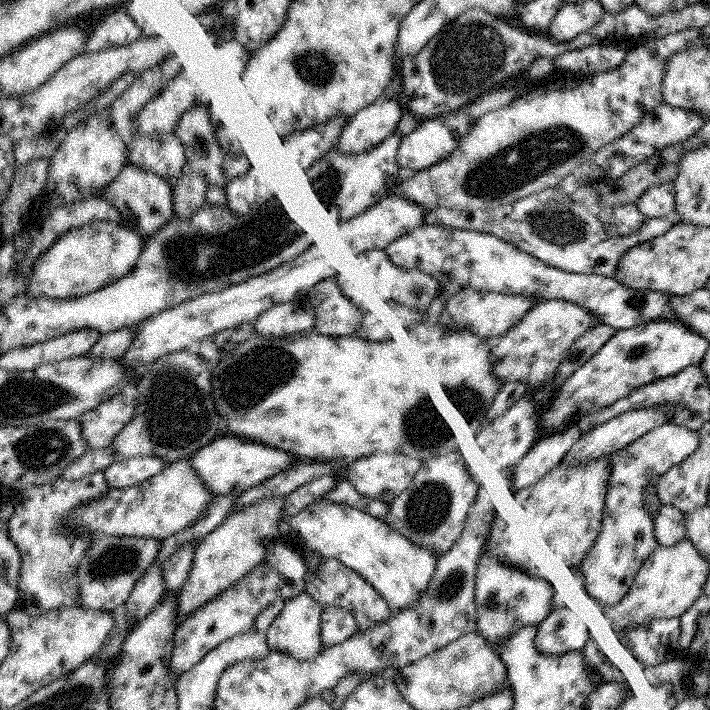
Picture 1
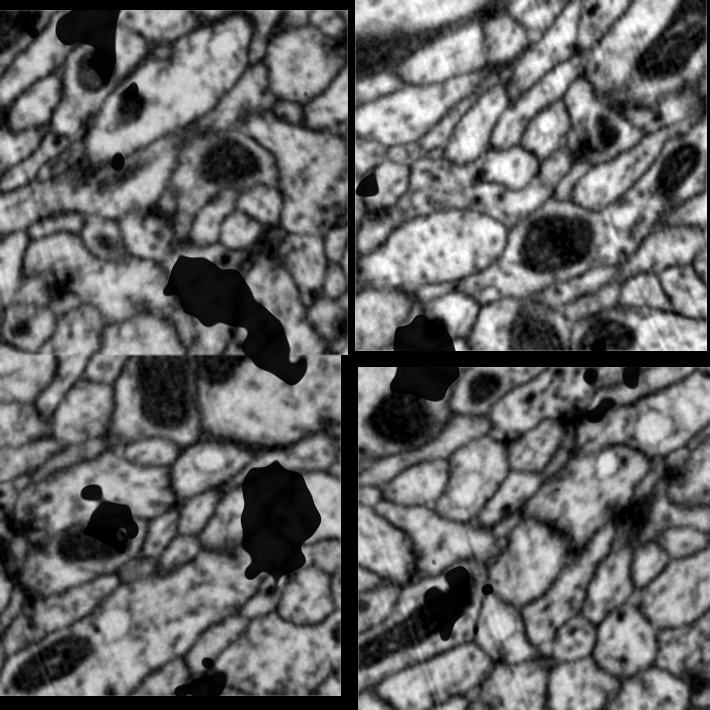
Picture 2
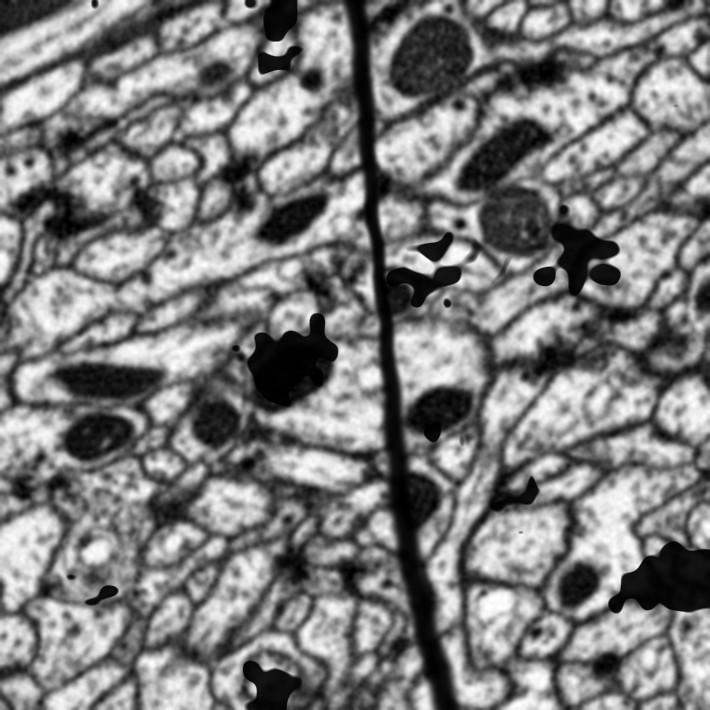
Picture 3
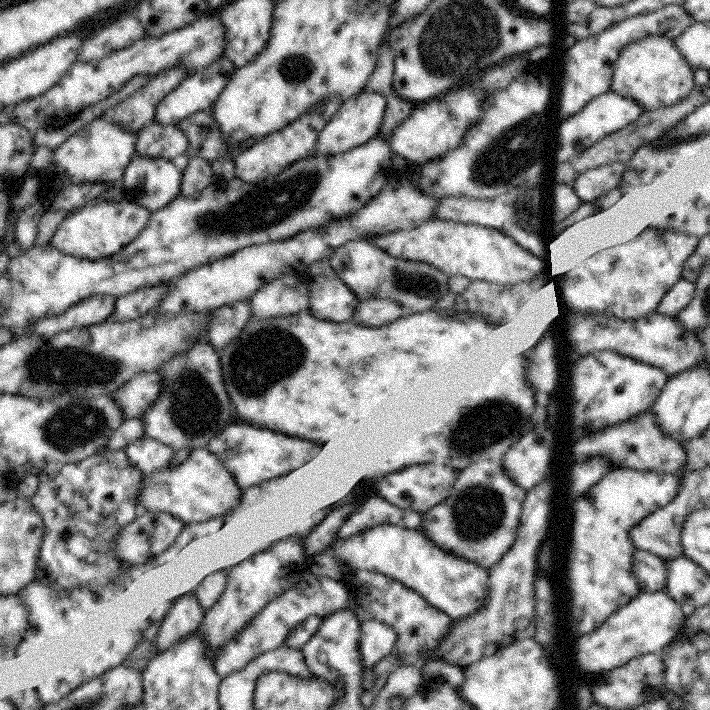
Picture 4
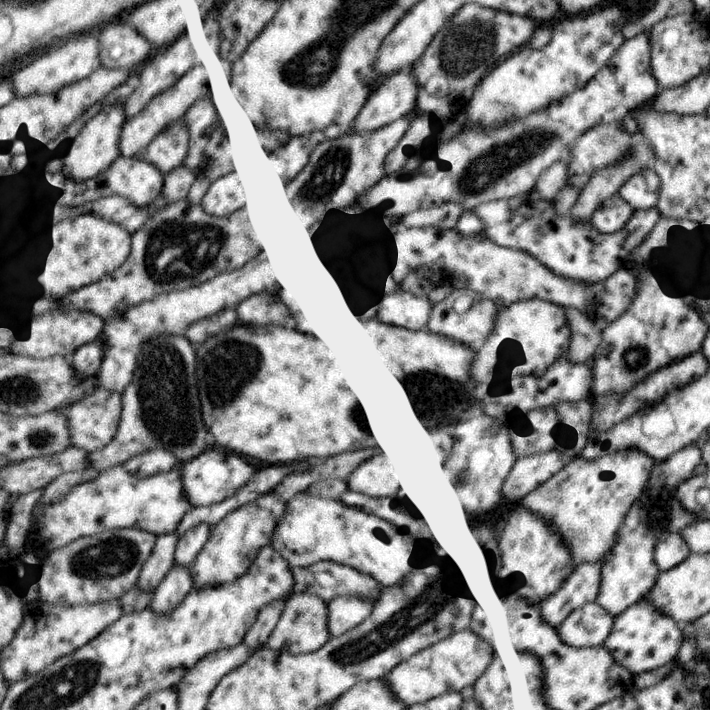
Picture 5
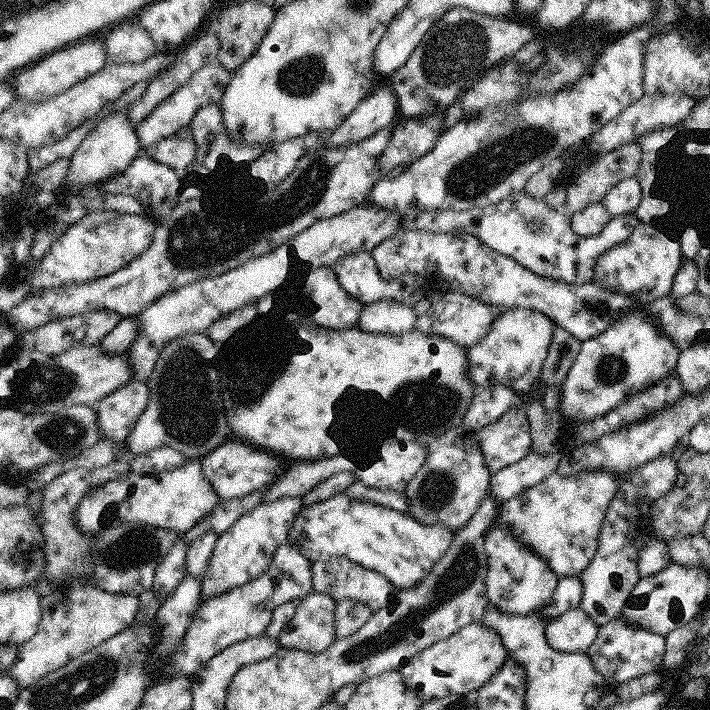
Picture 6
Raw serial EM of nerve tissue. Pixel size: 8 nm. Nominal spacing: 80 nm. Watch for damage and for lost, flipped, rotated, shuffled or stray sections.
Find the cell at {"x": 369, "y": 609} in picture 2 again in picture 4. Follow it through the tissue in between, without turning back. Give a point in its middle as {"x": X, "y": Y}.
{"x": 379, "y": 640}

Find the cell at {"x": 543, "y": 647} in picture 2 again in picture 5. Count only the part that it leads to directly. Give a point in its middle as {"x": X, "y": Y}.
{"x": 581, "y": 589}

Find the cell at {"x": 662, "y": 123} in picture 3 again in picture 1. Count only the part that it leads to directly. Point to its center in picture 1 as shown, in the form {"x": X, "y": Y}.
{"x": 699, "y": 81}

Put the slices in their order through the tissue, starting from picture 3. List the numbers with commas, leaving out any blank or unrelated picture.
3, 4, 1, 6, 5, 2

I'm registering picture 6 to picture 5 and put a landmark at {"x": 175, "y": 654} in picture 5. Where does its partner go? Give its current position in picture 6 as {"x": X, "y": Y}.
{"x": 192, "y": 646}

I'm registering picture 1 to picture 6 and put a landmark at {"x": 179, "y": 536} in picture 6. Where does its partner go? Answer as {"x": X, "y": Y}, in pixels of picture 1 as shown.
{"x": 160, "y": 542}

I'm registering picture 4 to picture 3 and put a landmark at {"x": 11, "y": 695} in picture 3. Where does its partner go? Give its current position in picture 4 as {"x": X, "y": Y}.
{"x": 21, "y": 709}

